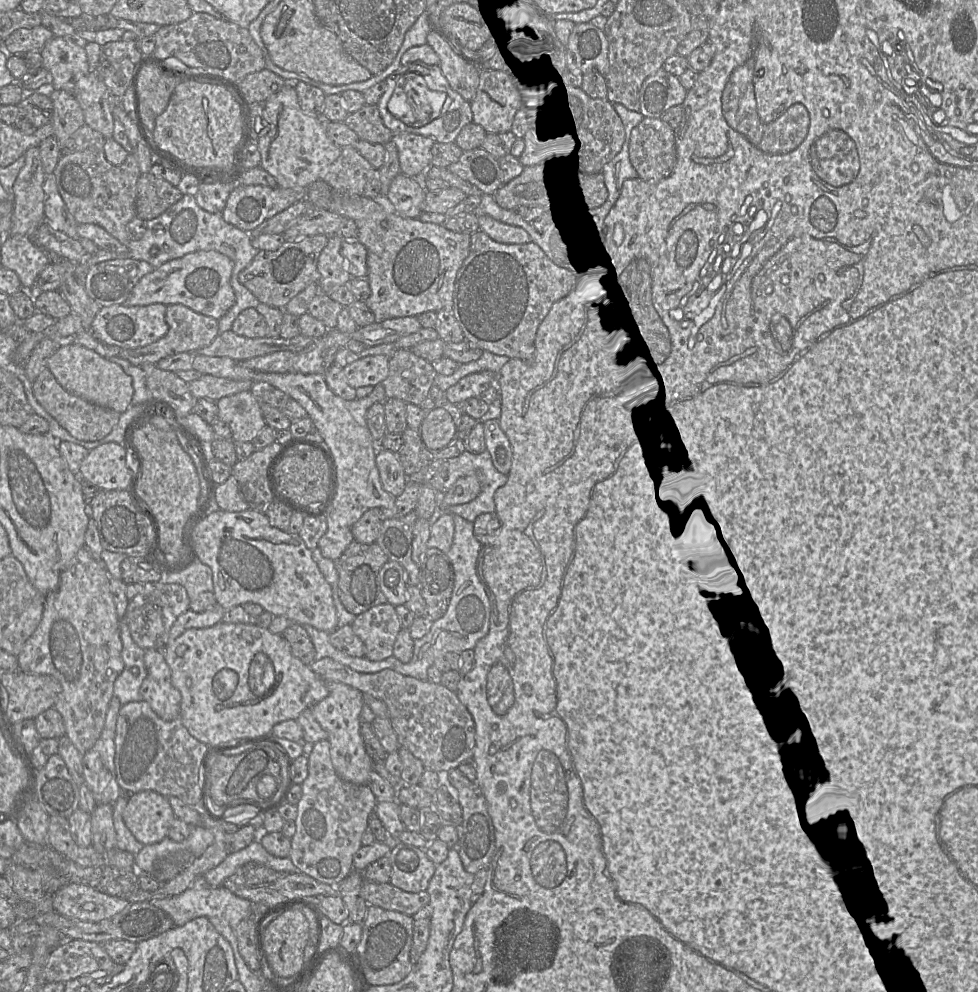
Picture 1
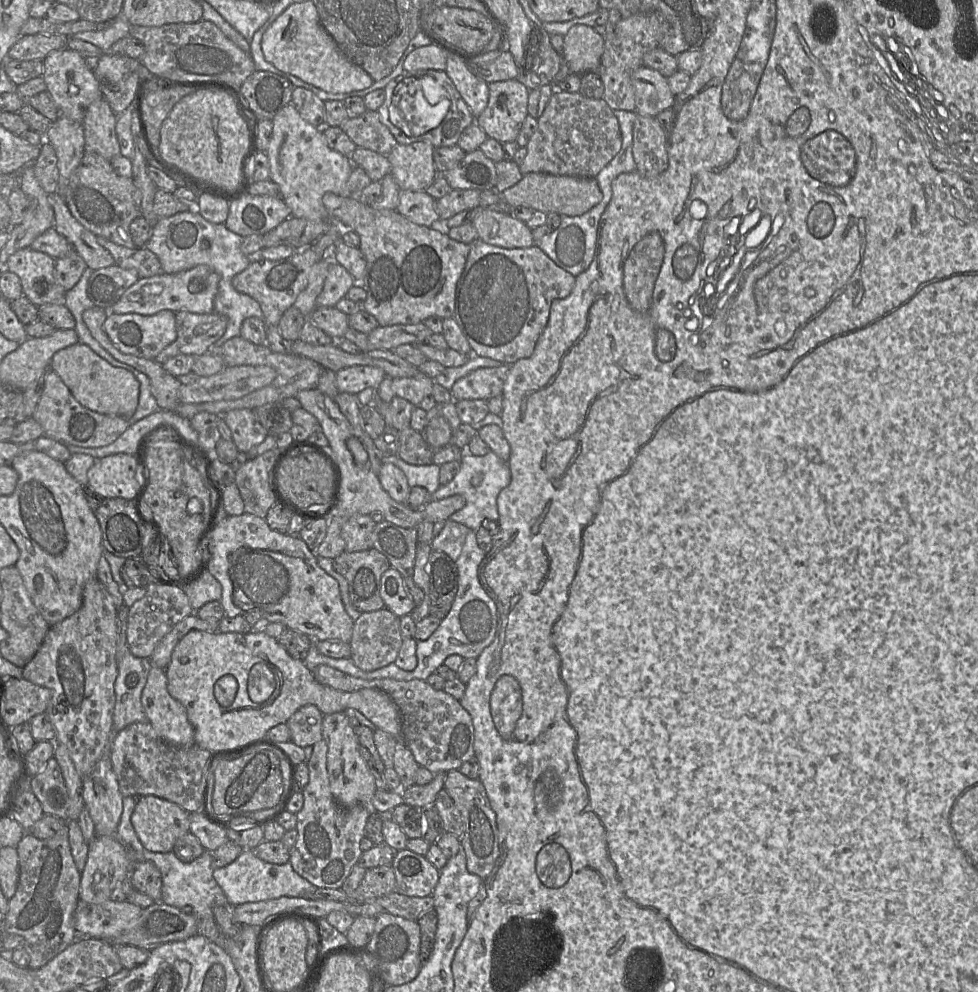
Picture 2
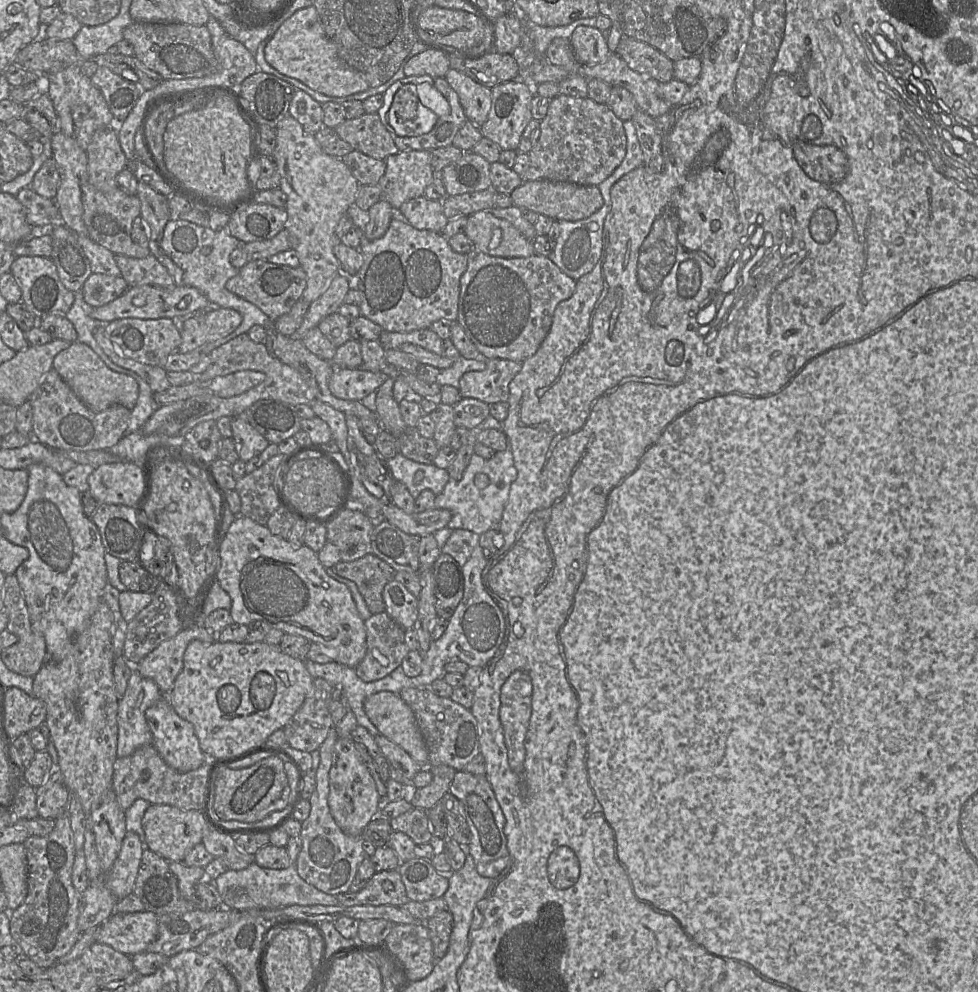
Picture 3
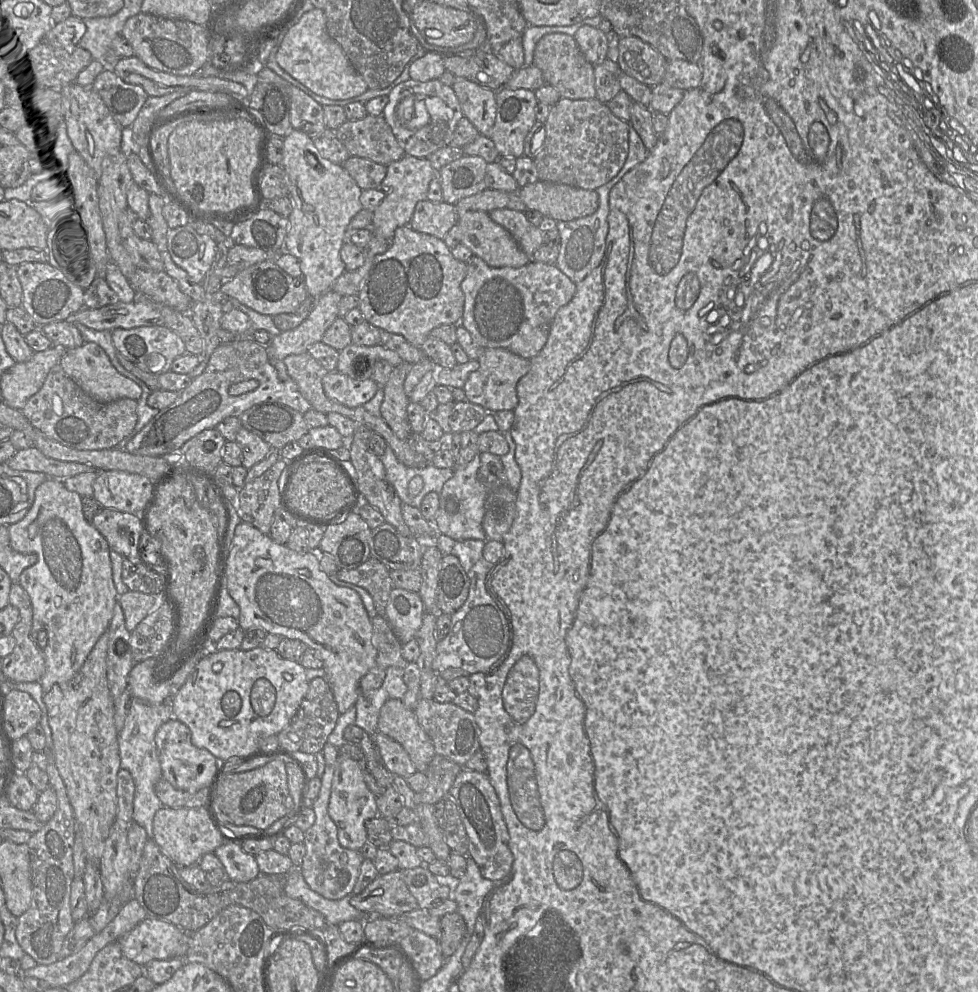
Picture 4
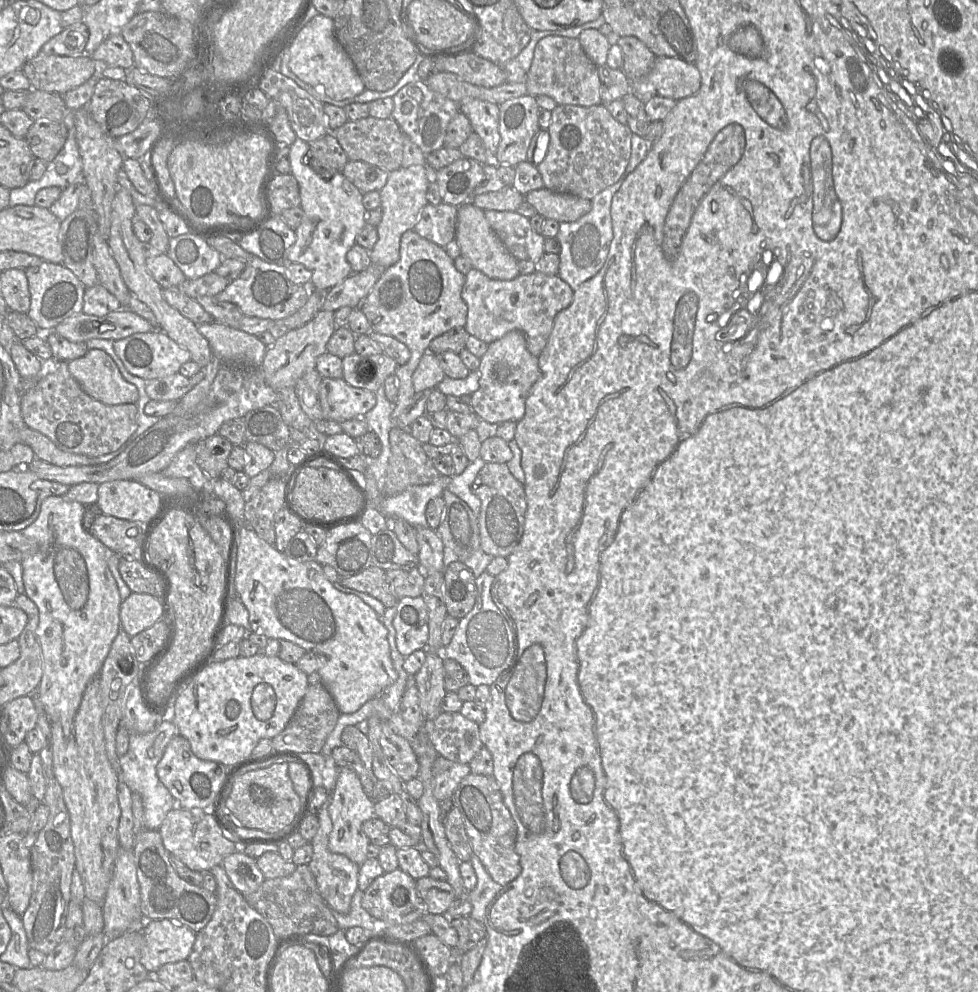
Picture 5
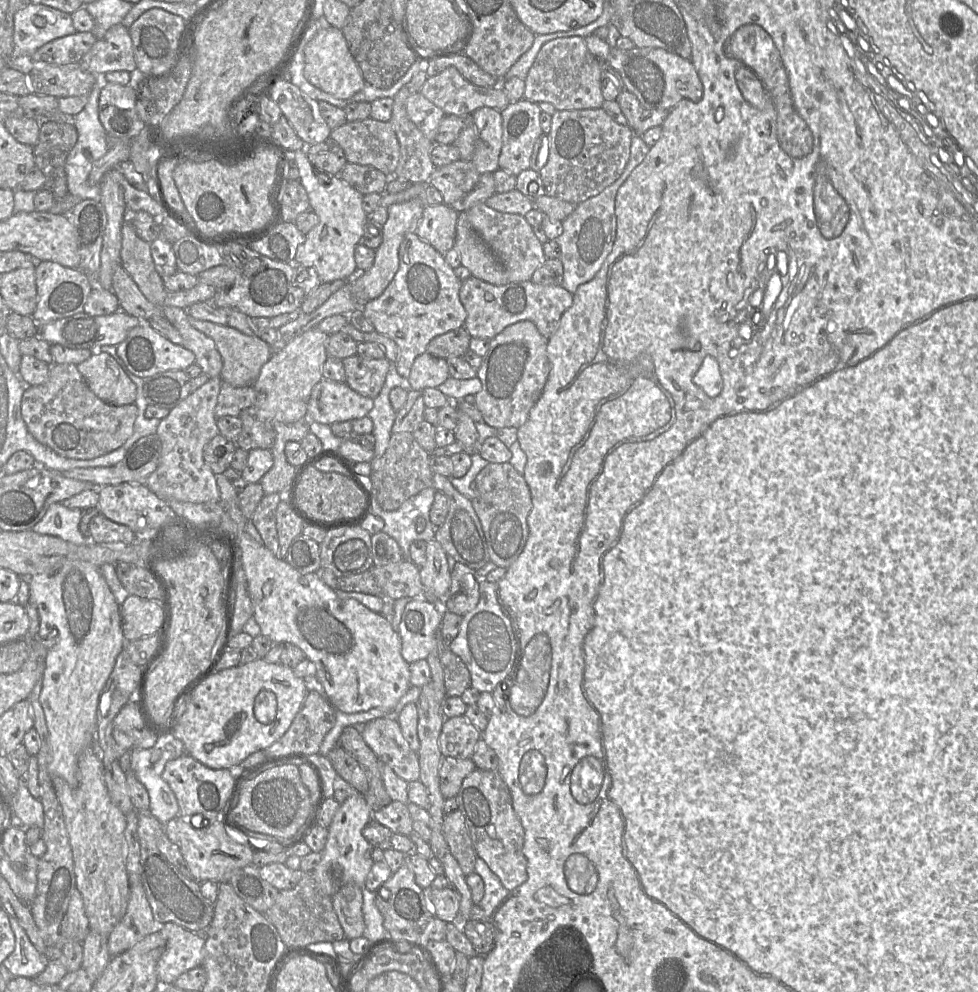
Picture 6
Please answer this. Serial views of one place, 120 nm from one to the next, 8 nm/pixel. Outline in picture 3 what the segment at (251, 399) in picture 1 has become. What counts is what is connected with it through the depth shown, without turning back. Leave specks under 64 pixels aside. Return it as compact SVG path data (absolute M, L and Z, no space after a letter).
M234 417L231 429L239 459L245 463L260 454L269 445L269 442L243 417Z

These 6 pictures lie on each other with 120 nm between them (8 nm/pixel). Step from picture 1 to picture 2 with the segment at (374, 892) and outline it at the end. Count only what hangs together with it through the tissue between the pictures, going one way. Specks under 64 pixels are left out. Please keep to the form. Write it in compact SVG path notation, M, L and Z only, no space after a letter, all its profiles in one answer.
M393 892L377 899L376 902L386 912L411 921L417 921L422 915L434 909L432 896L410 897Z

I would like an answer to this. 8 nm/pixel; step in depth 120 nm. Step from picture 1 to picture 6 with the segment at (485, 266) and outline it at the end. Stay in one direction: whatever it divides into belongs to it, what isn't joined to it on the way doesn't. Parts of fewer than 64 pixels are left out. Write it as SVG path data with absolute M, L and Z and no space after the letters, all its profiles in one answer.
M470 276L468 279L462 281L459 298L467 313L464 327L471 337L483 340L491 340L502 332L504 328L519 321L531 321L535 324L541 335L548 340L558 328L564 312L573 304L573 294L561 285L541 285L528 280L496 286L474 276Z

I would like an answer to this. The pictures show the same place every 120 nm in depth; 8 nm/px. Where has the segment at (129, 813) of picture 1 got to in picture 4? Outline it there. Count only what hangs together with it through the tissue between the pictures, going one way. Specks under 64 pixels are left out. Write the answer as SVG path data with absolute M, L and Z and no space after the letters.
M205 807L159 809L153 818L153 840L178 867L196 865L198 860L228 842L214 824Z

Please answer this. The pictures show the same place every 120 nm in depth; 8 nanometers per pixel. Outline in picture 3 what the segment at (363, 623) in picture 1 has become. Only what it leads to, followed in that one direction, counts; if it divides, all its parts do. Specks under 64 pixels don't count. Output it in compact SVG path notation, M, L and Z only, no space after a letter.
M385 611L372 615L364 624L367 651L355 671L364 682L373 682L401 666L409 649L405 642L405 629Z

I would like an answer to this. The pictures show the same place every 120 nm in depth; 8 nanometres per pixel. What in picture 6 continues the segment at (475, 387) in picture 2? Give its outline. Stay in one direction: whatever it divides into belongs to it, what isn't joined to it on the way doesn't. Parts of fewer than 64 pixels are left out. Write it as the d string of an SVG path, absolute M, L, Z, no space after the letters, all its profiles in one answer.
M531 321L509 325L489 341L488 352L477 370L481 390L475 394L475 406L481 412L485 424L496 429L518 429L526 423L544 391L550 373L547 344L547 338Z

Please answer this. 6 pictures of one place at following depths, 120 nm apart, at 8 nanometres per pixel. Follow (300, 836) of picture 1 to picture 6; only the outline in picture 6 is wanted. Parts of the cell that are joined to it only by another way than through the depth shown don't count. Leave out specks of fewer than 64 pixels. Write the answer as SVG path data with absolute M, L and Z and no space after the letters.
M346 884L331 897L331 901L345 938L351 940L363 936L362 888L356 884Z

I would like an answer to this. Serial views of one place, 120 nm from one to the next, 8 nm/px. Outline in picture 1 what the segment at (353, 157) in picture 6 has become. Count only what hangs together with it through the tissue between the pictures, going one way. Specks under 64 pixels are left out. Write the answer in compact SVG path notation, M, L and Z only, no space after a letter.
M366 104L358 111L348 114L344 123L360 140L372 144L385 145L394 136L394 133L384 125L377 105Z

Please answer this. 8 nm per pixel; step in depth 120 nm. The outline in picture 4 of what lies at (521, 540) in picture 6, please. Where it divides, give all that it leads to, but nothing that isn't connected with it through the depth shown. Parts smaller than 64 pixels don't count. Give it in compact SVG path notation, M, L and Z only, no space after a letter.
M482 452L479 453L479 456L481 466L477 473L477 479L488 489L482 526L487 540L495 540L503 543L504 536L509 532L516 516L517 492L509 487L501 458L498 455Z

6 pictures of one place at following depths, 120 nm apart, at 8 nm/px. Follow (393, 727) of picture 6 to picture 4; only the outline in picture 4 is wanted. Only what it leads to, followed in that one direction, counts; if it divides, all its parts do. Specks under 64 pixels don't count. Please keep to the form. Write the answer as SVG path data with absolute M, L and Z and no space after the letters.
M381 732L371 737L384 765L390 772L407 779L418 771L406 750L397 741Z

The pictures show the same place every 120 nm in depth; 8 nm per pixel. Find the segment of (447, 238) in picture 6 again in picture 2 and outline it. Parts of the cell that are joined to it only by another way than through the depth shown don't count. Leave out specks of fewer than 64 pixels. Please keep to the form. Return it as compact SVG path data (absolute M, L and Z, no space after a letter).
M400 190L396 211L415 224L430 227L440 219L435 201L425 191Z

